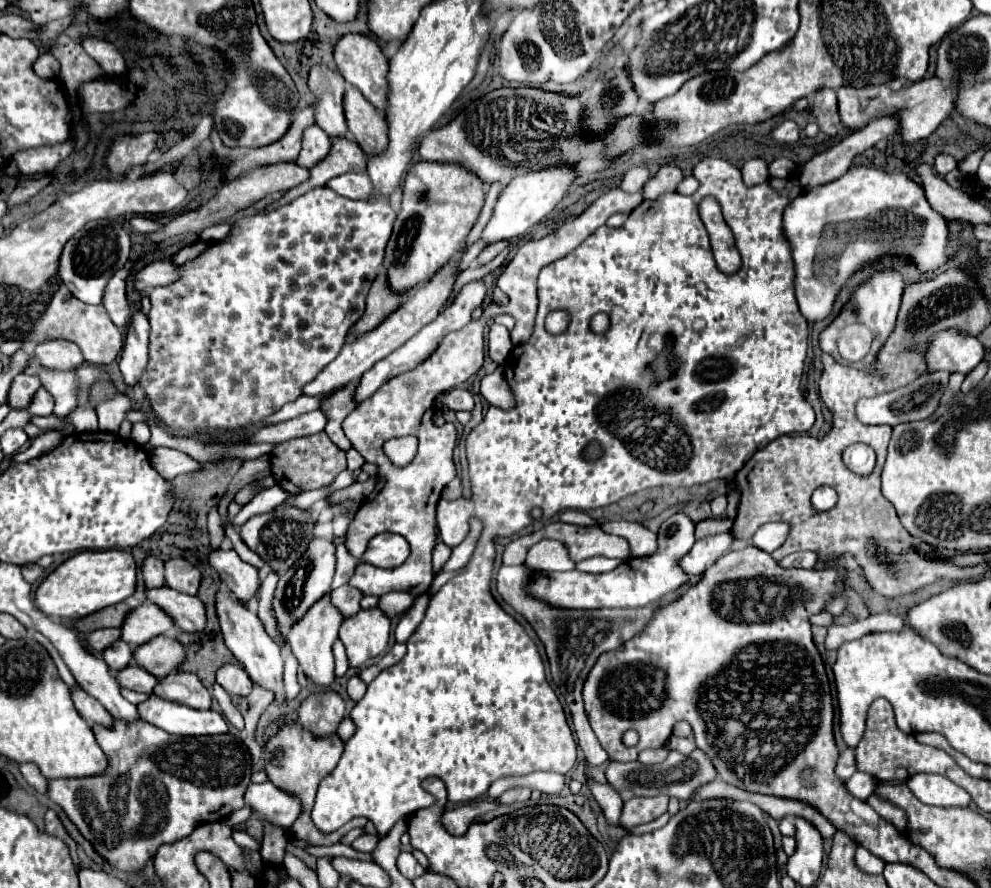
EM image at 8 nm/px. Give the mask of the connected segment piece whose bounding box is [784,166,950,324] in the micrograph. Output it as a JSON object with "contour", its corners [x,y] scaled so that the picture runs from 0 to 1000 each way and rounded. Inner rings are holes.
{"contour":[[[858,187],[858,191],[846,203],[823,209],[811,216],[811,221],[807,221],[805,225],[801,225],[791,239],[791,259],[801,288],[805,345],[817,365],[836,358],[848,324],[856,318],[856,313],[872,300],[886,295],[890,288],[902,286],[914,291],[930,309],[945,306],[959,293],[955,245],[940,236],[932,221],[930,207],[922,205],[912,194],[898,196],[878,187]]]}

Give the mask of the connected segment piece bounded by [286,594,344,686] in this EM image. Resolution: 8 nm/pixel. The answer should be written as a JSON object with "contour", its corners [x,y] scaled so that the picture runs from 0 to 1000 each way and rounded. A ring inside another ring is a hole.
{"contour":[[[329,669],[317,682],[313,682],[313,687],[297,705],[293,705],[293,709],[289,714],[289,718],[293,723],[293,730],[295,730],[295,736],[303,745],[303,752],[319,770],[331,773],[331,770],[337,768],[337,736],[335,736],[335,727],[341,721],[341,707],[343,707],[345,698],[347,698],[345,689],[333,678],[333,669]]]}

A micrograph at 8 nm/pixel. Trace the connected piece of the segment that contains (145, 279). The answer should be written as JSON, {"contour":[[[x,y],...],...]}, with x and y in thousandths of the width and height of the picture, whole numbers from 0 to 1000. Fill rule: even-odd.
{"contour":[[[168,293],[168,295],[153,295],[149,297],[147,302],[143,302],[139,309],[137,309],[137,315],[135,315],[135,322],[137,327],[153,327],[157,322],[168,322],[170,318],[178,318],[182,313],[180,309],[180,297]]]}

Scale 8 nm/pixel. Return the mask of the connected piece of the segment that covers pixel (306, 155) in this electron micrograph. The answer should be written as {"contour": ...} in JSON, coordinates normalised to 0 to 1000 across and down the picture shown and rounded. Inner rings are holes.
{"contour":[[[313,142],[313,146],[309,146],[307,158],[305,158],[305,169],[303,176],[299,180],[301,187],[305,189],[317,189],[321,182],[325,182],[331,173],[333,173],[333,155],[329,155],[329,151],[325,151],[325,146],[321,146],[321,142]]]}

